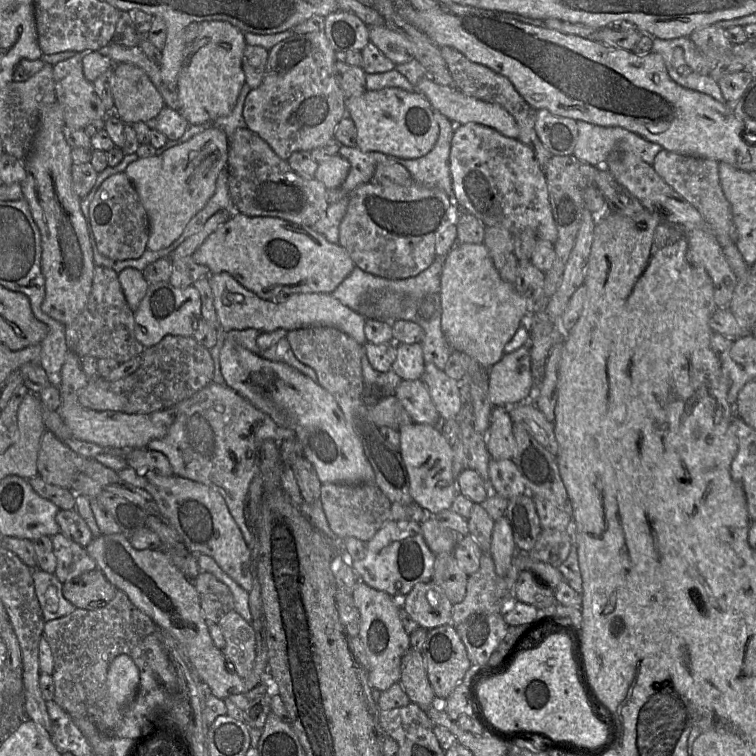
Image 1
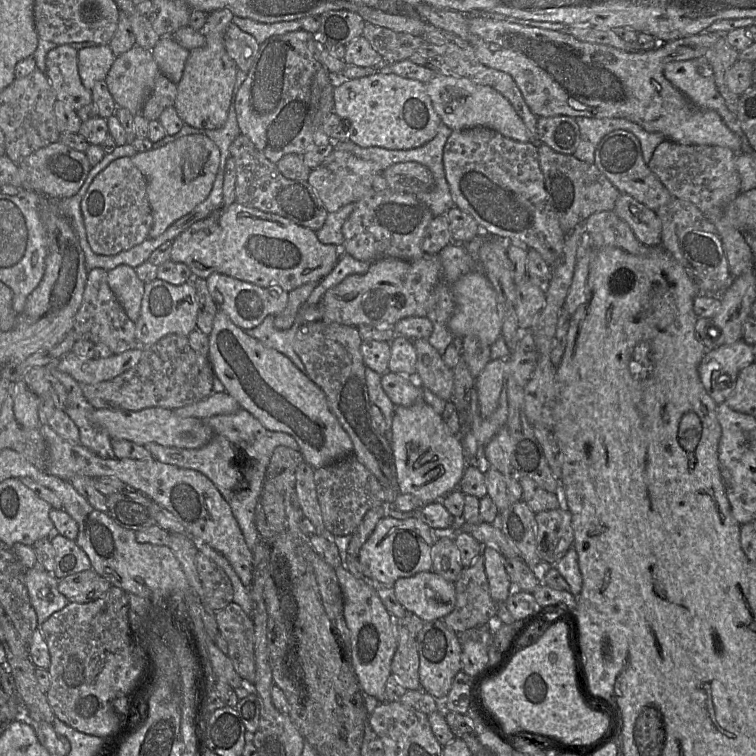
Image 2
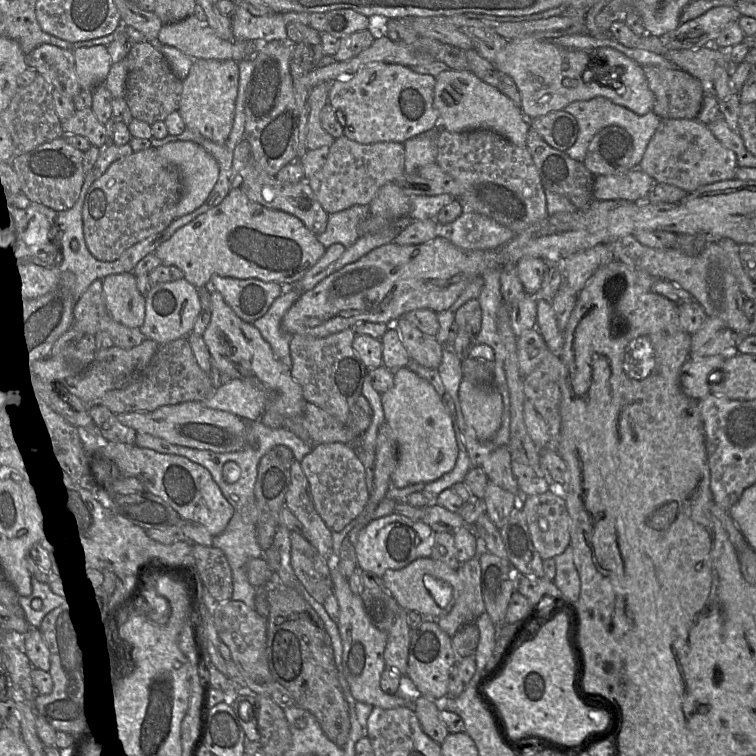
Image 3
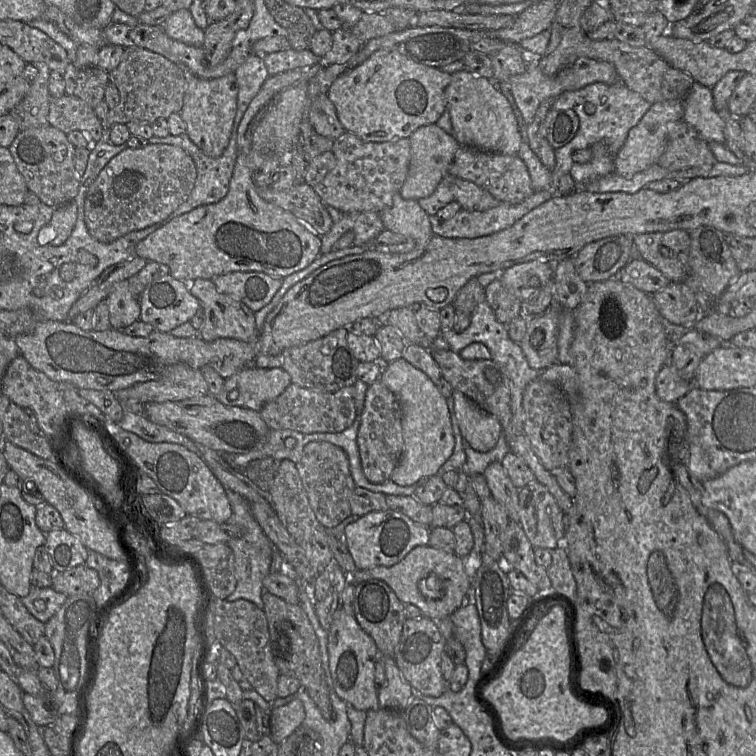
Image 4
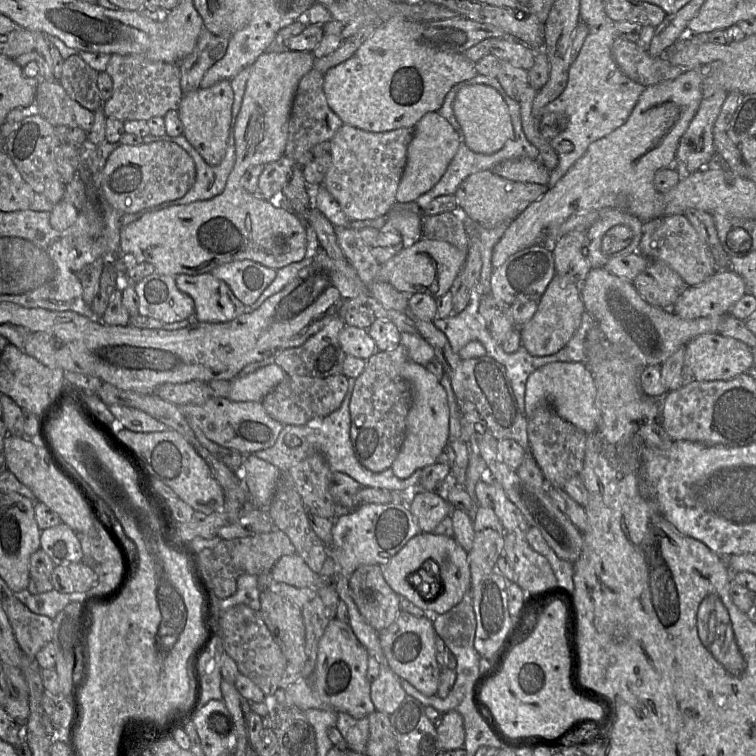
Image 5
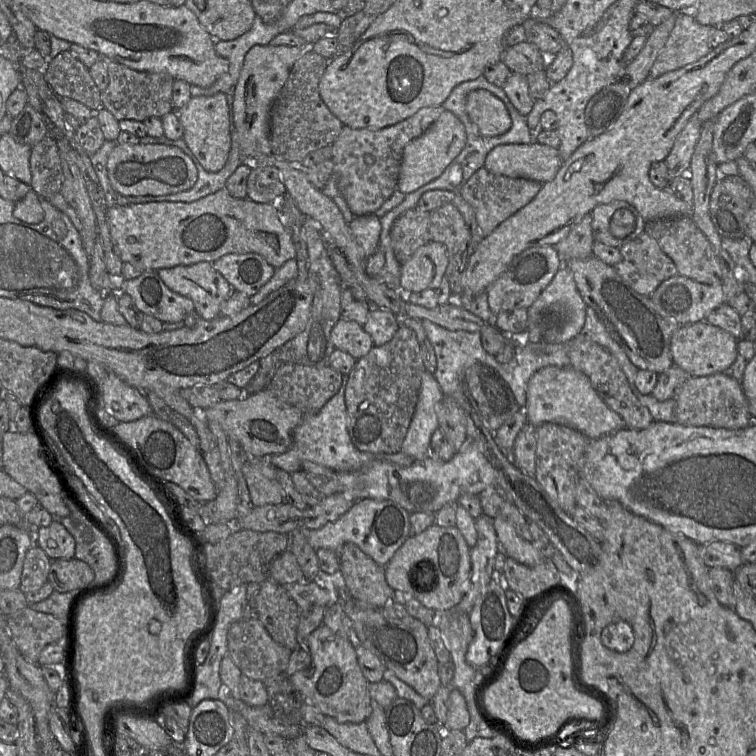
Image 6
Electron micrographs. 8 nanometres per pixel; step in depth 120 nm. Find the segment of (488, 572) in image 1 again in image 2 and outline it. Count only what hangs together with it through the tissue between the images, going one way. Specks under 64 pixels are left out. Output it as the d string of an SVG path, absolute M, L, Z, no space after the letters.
M482 555L477 557L469 567L463 568L458 580L455 582L455 592L454 609L442 619L445 625L455 633L463 633L466 630L486 625L489 621L496 619L499 604L490 595Z

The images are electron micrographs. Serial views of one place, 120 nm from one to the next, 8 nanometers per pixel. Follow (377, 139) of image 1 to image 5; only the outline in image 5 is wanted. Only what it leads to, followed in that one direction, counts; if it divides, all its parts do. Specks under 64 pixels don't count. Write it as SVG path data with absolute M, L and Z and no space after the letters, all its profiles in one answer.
M397 15L377 25L352 57L329 69L324 75L323 89L329 107L344 124L368 132L387 132L415 127L426 113L439 111L452 87L478 74L475 64L464 54L442 52L426 46L422 43L422 23Z

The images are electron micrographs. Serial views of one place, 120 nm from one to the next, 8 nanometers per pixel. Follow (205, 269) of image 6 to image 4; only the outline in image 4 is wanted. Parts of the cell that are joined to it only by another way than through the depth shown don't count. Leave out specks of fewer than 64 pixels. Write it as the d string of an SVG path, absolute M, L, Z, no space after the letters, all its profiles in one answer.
M196 279L189 283L189 290L199 300L204 310L205 320L199 336L205 341L219 338L233 338L245 342L255 342L259 335L255 322L255 312L241 301L219 292L210 279Z

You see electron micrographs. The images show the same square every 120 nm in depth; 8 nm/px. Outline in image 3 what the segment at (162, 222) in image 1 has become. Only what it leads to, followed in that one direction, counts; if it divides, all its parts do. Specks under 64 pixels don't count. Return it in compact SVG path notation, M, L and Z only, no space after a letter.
M192 141L167 143L157 149L157 155L164 163L177 168L181 176L182 194L176 207L175 218L189 214L204 204L219 176L219 165L216 159L202 146Z

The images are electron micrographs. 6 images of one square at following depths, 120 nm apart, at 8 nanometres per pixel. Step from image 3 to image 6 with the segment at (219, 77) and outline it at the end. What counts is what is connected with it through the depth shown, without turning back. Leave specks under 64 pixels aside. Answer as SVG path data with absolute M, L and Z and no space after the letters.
M220 92L212 96L192 97L184 107L176 112L184 128L183 139L199 163L207 172L220 171L225 166L231 149L231 121L227 94Z

